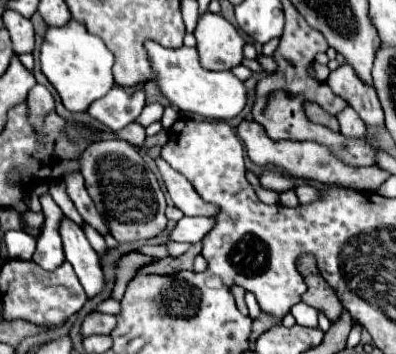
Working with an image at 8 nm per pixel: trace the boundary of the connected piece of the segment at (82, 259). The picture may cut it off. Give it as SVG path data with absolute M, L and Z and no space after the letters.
M67 216L61 218L59 234L61 234L61 240L63 240L65 258L73 264L75 274L77 274L79 282L83 284L87 296L93 298L95 294L101 292L101 288L105 284L97 252L87 242L81 226L75 226L75 222L67 220Z

